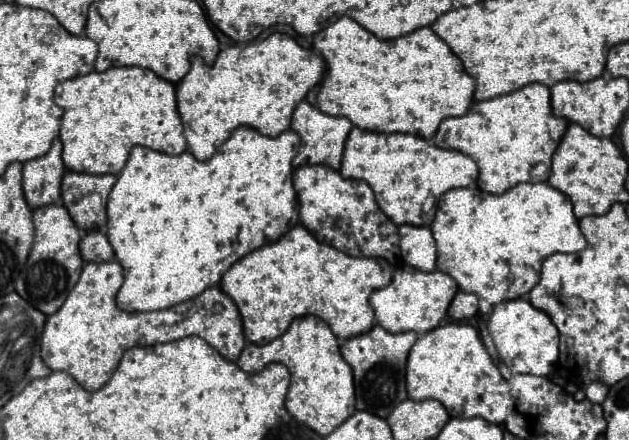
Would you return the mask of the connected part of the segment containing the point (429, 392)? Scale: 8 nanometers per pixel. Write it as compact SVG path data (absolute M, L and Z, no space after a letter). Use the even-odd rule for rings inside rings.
M446 322L418 336L406 364L406 390L412 400L434 398L450 410L450 416L480 416L494 424L504 424L508 412L510 384L490 360L480 334L470 324Z

